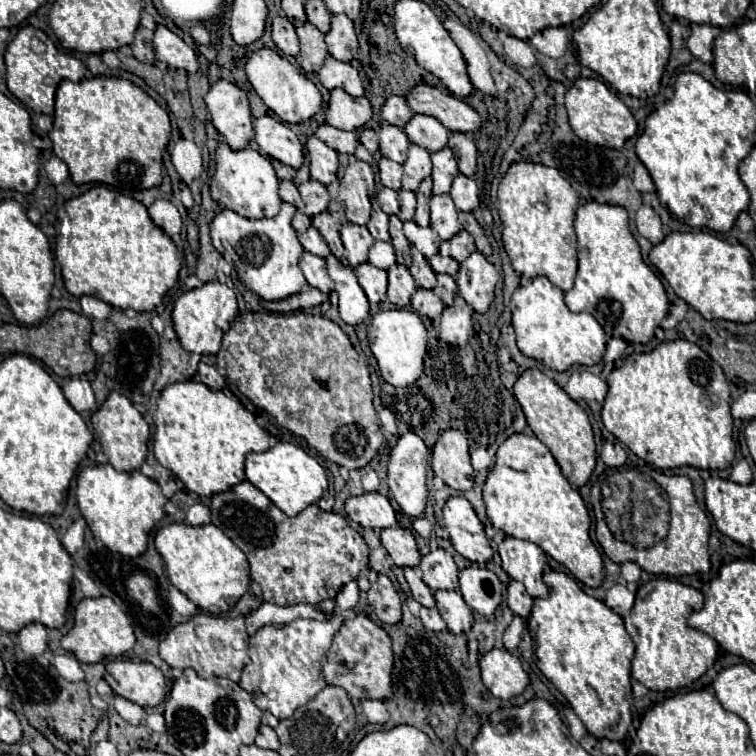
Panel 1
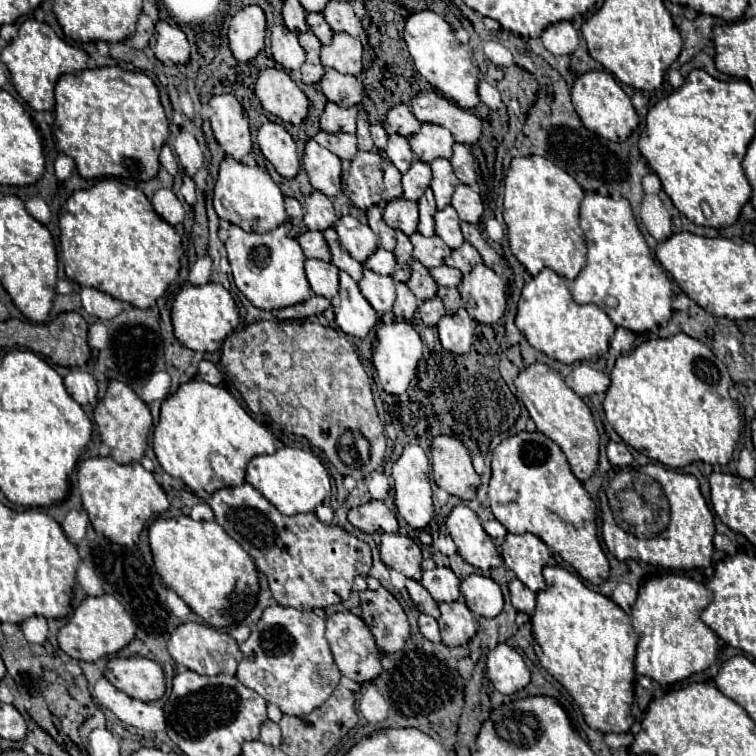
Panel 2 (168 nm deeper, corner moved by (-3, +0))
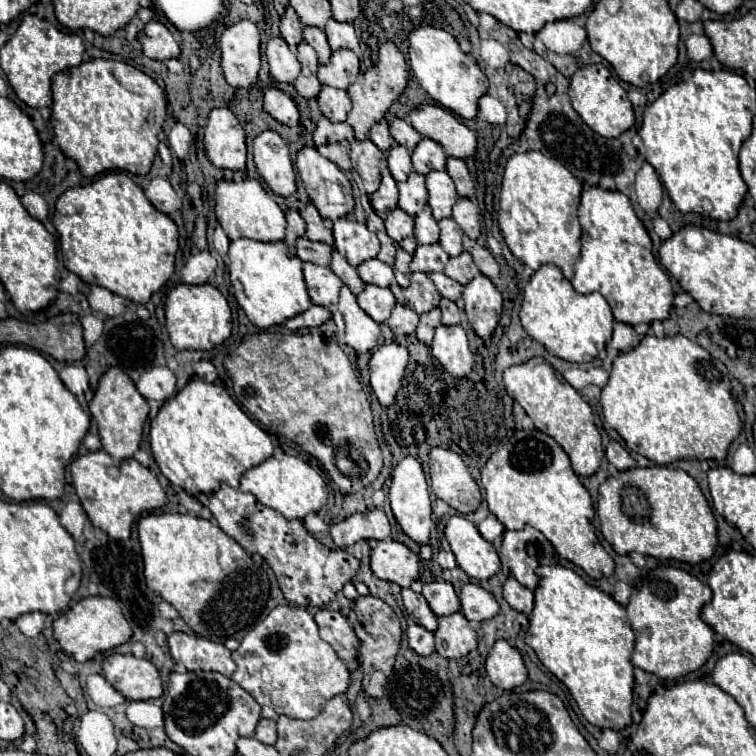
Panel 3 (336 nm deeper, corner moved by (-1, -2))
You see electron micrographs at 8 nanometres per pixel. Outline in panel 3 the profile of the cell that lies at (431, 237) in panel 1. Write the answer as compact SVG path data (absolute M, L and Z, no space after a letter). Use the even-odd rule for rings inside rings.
M429 244L429 246L417 246L411 262L413 272L443 272L449 256L439 244Z

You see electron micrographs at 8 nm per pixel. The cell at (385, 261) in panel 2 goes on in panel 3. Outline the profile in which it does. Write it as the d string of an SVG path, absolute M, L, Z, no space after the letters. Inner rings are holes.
M377 258L359 264L357 266L357 274L361 276L361 280L365 284L375 284L375 286L383 286L383 288L387 288L391 282L395 282L393 268L387 266L387 264L383 264Z

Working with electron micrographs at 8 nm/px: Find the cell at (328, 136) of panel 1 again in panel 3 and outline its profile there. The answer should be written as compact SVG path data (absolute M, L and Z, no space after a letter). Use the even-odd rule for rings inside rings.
M335 142L335 144L325 144L319 148L321 156L325 156L327 160L335 162L343 172L351 172L353 166L351 166L351 146L349 142Z

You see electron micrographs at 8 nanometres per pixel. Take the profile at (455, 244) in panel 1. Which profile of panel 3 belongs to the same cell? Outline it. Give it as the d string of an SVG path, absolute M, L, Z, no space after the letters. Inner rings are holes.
M461 252L459 256L449 260L449 264L445 266L445 274L465 286L469 280L479 276L479 268L473 264L473 258L469 256L469 252Z

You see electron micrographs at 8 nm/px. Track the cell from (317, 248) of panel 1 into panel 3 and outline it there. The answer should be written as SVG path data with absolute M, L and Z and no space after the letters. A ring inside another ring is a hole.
M307 238L297 240L297 254L299 254L301 260L309 260L309 262L319 264L319 266L329 266L331 252L333 252L333 248L327 246L327 244L311 242Z

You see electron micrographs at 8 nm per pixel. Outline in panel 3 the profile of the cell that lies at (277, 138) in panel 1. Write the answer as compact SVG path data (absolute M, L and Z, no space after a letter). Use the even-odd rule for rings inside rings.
M261 132L253 140L253 160L259 176L277 196L295 192L295 170L289 158L289 148L277 132Z

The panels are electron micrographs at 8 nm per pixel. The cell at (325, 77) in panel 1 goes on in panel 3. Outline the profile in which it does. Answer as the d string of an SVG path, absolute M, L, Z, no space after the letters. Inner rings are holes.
M323 86L321 94L317 96L321 114L331 120L331 122L345 122L349 108L351 108L351 100L347 96L345 90L337 90L331 86Z

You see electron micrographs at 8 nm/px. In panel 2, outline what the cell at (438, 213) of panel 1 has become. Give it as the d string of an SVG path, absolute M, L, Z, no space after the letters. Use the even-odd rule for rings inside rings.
M445 206L443 210L437 210L437 214L435 214L435 232L449 248L459 248L465 242L463 236L461 236L459 224L461 224L461 220L459 220L453 206Z

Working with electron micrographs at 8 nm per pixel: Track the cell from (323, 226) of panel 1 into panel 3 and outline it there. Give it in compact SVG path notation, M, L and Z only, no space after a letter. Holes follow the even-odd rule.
M337 250L333 252L333 262L331 262L329 268L343 280L343 284L353 292L353 296L357 296L357 294L363 292L363 286L365 286L363 280L357 276L355 268Z

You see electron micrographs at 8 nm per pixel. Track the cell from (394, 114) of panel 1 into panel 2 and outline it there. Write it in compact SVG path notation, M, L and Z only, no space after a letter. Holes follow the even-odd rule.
M397 104L387 112L387 126L389 126L389 132L393 132L393 134L411 136L411 134L415 134L419 130L421 122L413 116L409 106Z

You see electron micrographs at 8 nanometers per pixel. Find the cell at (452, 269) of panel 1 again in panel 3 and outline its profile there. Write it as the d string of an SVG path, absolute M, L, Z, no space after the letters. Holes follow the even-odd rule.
M431 272L429 278L433 280L433 284L437 286L437 290L439 290L439 294L441 294L443 298L449 298L449 300L453 300L453 302L457 302L457 300L461 298L463 286L461 286L459 282L447 278L447 276L441 274L441 272Z

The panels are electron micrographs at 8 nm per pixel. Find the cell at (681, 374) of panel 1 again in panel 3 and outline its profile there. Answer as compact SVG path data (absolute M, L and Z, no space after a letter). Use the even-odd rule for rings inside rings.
M647 334L633 350L615 356L609 382L601 390L601 408L605 422L621 434L627 448L655 464L671 464L681 458L721 462L727 456L729 444L741 432L725 364L681 334L665 338Z

